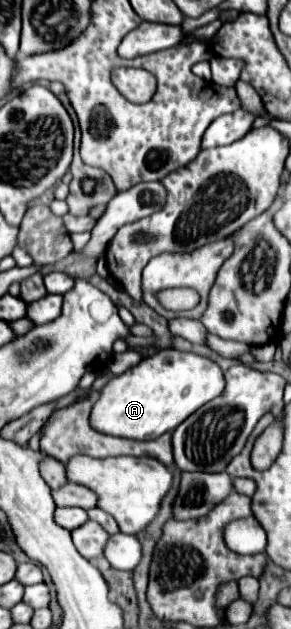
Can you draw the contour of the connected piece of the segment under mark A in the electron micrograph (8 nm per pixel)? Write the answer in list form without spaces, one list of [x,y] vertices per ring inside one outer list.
[[[176,348],[158,350],[122,376],[114,376],[94,404],[90,424],[94,430],[130,440],[154,440],[180,426],[200,406],[222,394],[226,386],[222,368],[200,354]]]

